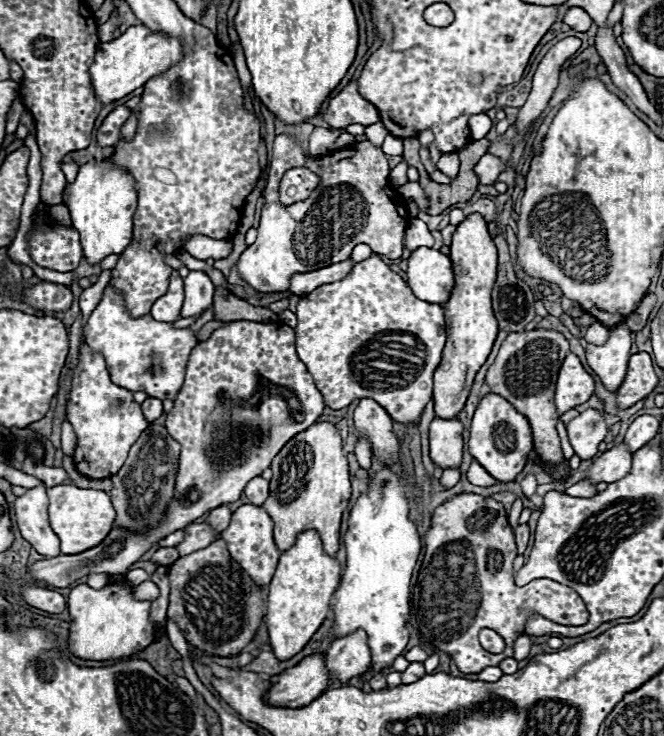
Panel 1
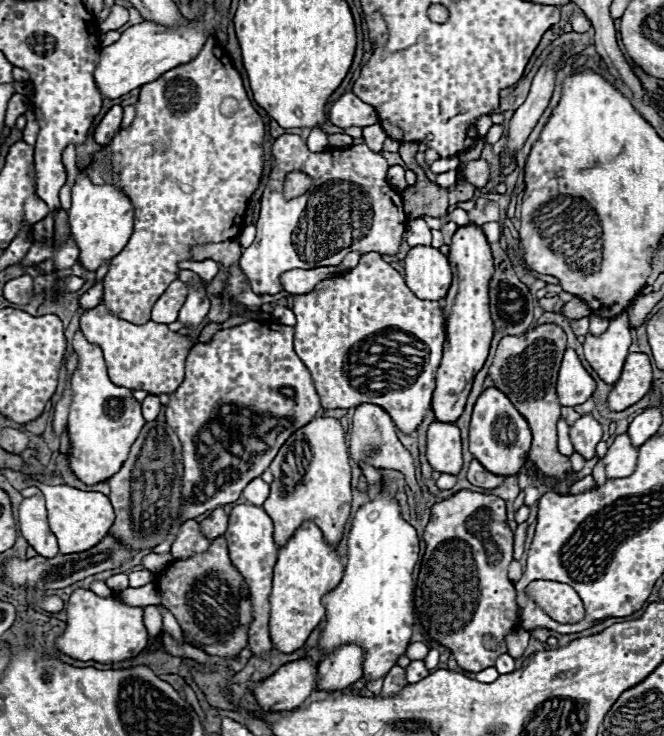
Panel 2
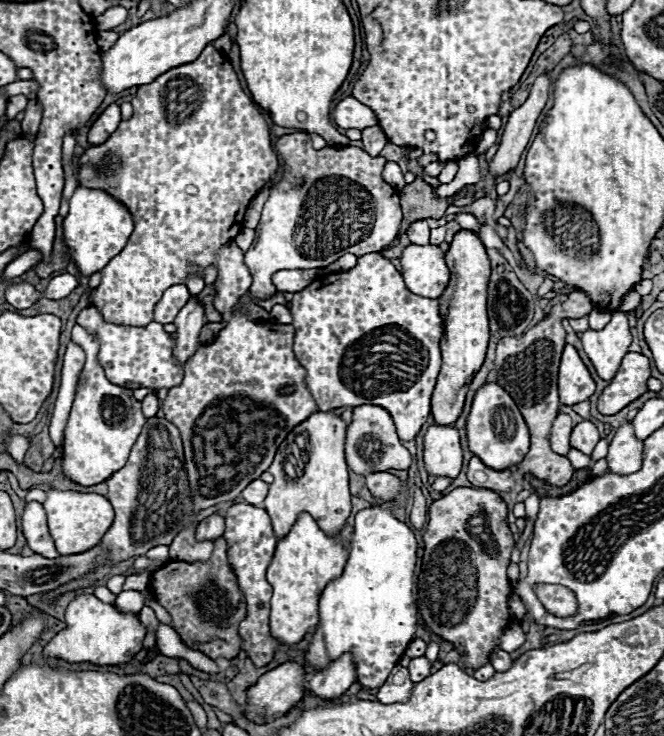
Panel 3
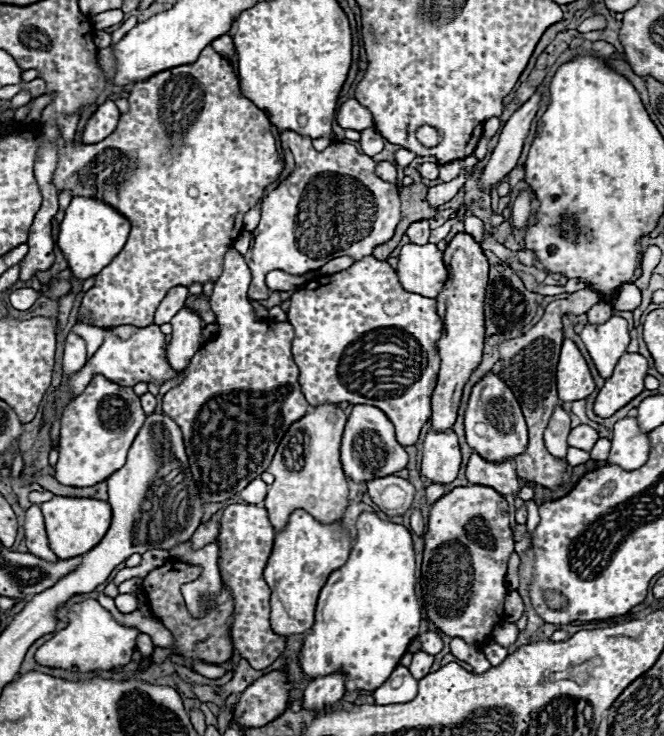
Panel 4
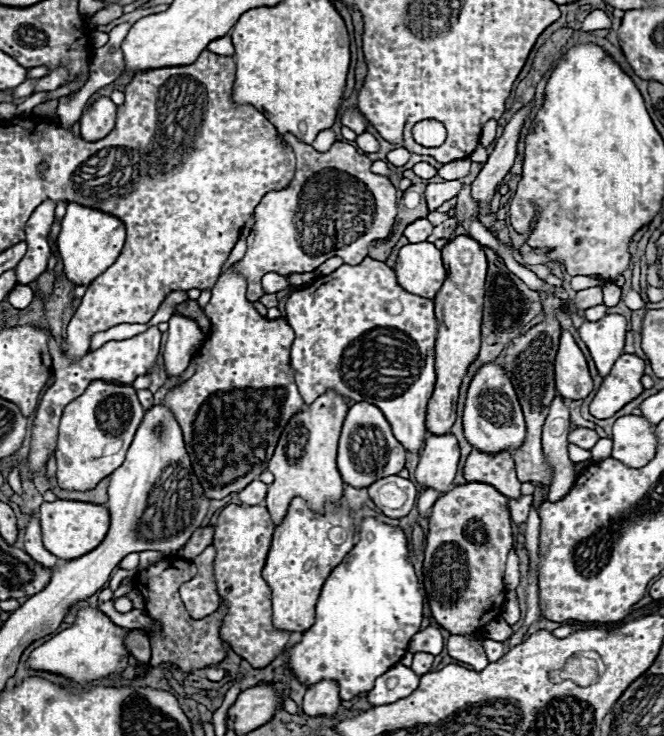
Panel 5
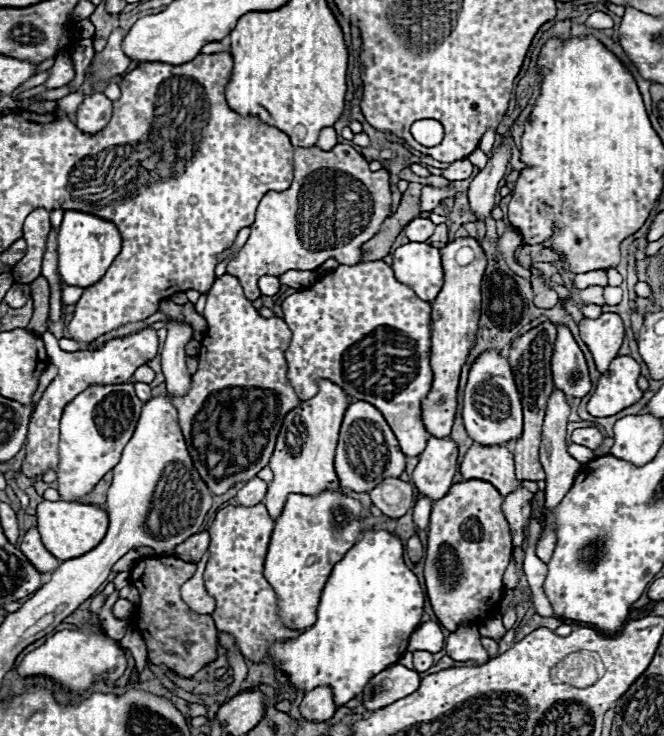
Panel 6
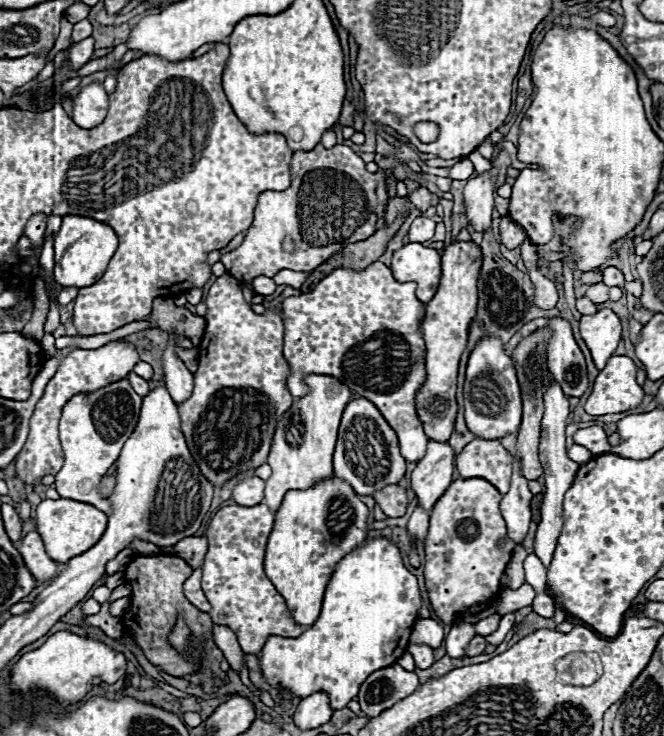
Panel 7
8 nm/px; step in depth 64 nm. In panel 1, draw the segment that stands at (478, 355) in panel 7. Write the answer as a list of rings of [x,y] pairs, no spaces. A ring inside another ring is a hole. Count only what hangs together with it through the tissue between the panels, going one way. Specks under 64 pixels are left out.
[[[486,394],[472,418],[470,426],[470,454],[492,474],[498,476],[502,484],[514,480],[526,466],[526,458],[532,452],[532,432],[528,420],[516,412],[516,408],[504,400],[500,394]]]

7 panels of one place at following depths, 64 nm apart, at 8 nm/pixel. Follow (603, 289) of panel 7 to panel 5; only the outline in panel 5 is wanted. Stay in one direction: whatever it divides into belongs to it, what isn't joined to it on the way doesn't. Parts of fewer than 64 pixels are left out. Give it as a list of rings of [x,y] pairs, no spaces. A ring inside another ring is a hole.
[[[594,286],[594,288],[586,288],[586,290],[576,292],[574,304],[576,304],[578,310],[586,310],[588,306],[598,306],[598,304],[602,304],[602,288]]]

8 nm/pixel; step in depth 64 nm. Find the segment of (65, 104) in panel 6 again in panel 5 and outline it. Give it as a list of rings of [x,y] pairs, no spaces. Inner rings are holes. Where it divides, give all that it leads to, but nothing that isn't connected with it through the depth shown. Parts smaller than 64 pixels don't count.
[[[132,24],[114,26],[112,32],[108,34],[110,36],[108,44],[94,50],[92,60],[90,60],[90,78],[88,78],[88,82],[74,96],[58,100],[62,104],[62,106],[58,106],[58,116],[56,116],[58,124],[62,124],[64,128],[70,128],[74,122],[78,122],[78,116],[82,114],[88,98],[96,90],[100,90],[102,86],[114,82],[124,72],[124,56],[122,56],[120,44],[126,38],[130,26]],[[64,104],[68,104],[68,106],[64,106]]]

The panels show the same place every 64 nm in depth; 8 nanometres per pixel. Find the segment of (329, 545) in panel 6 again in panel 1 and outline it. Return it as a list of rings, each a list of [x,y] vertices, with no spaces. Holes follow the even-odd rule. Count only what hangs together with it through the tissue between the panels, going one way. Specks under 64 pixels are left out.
[[[316,530],[302,532],[294,546],[280,554],[276,574],[270,582],[270,594],[266,600],[266,626],[270,634],[270,646],[280,660],[288,660],[298,654],[312,634],[320,628],[328,614],[330,598],[340,582],[340,562],[328,556],[322,548],[322,540]]]

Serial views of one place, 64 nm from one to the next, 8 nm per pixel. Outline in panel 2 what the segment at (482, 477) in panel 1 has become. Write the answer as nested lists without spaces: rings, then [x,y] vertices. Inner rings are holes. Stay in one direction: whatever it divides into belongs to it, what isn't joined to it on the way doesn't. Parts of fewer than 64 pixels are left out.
[[[476,458],[470,462],[470,468],[468,468],[468,480],[474,484],[474,486],[480,486],[480,488],[498,488],[504,484],[504,476],[496,476],[492,472],[488,472]]]

